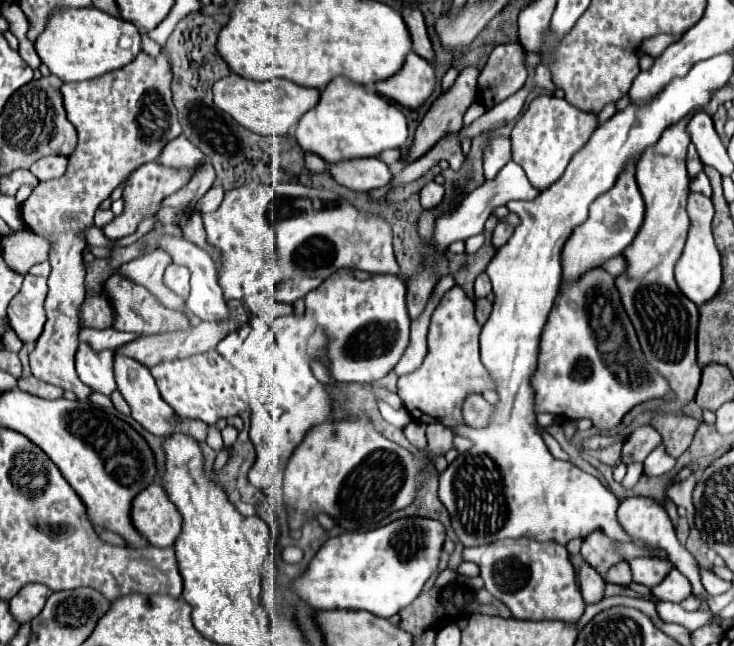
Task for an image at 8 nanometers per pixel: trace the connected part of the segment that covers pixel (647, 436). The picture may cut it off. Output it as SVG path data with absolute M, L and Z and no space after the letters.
M640 426L632 432L630 440L622 446L622 462L632 464L632 462L644 462L646 456L662 442L660 434L652 426Z

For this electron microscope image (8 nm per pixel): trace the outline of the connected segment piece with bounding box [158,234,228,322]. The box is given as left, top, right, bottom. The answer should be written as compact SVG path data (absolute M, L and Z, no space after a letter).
M162 234L158 238L158 248L168 252L172 256L172 262L188 266L188 270L192 272L192 280L190 280L192 290L190 290L190 296L186 298L186 308L190 308L190 312L194 312L202 320L220 322L220 318L228 318L228 306L220 294L220 286L216 286L216 266L208 256L208 252L188 242L184 236L170 236L170 234Z

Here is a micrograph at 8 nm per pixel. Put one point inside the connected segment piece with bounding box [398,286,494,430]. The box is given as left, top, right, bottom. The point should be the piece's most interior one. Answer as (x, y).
(451, 371)

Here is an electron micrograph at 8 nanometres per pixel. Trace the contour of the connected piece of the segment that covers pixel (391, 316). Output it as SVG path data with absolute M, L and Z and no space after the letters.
M342 268L338 274L328 276L316 290L306 294L306 308L314 312L316 324L328 332L328 358L330 358L330 374L338 382L362 382L372 384L386 376L402 358L408 342L410 342L410 318L406 306L407 288L398 276L376 274L368 280L358 280L350 274L350 270Z

